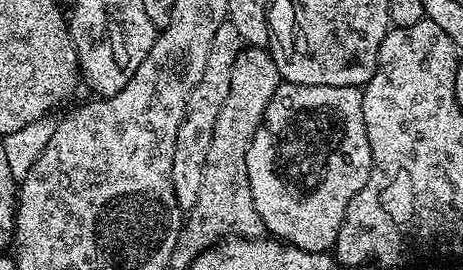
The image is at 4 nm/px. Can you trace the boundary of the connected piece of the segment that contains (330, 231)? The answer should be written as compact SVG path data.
M282 81L267 104L265 118L251 140L251 148L247 148L251 196L266 231L295 248L320 254L336 247L347 204L351 204L359 188L367 184L372 167L367 124L363 124L361 90L355 86L300 86Z

